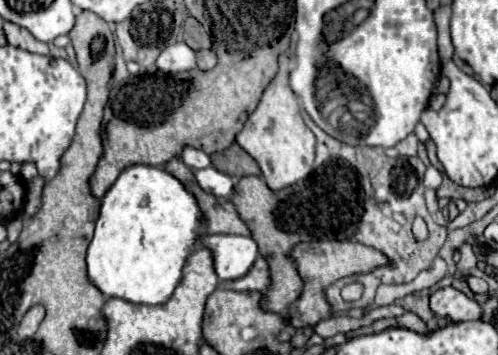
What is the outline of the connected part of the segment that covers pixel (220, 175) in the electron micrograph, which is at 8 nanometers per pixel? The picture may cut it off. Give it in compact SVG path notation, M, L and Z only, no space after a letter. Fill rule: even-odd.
M214 166L204 168L204 170L196 170L196 180L206 192L210 192L214 196L230 198L234 194L234 186L236 186L234 178L230 174L216 170Z

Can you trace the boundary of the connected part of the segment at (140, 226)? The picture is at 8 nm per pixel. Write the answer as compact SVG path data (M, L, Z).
M128 166L102 198L96 232L86 254L88 276L106 298L124 298L134 304L166 304L180 284L184 264L198 248L202 234L204 216L196 202L196 196L188 192L176 176L172 176L164 168Z

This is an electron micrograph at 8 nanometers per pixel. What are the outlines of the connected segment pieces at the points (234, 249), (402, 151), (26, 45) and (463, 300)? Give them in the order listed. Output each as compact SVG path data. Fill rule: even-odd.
M206 236L200 246L208 246L214 254L216 274L222 282L238 280L250 272L260 256L258 244L250 236Z
M410 134L410 136L406 136L402 142L398 142L396 146L388 148L386 154L388 154L388 156L414 156L414 154L416 154L416 144L418 144L416 134Z
M4 22L4 32L8 38L8 44L22 48L26 52L34 52L34 54L42 54L42 56L50 56L50 48L48 44L36 40L28 30L12 24L12 22Z
M452 286L436 290L430 296L430 308L438 316L450 316L452 322L482 318L482 306L474 298L468 298L464 292L456 290Z

